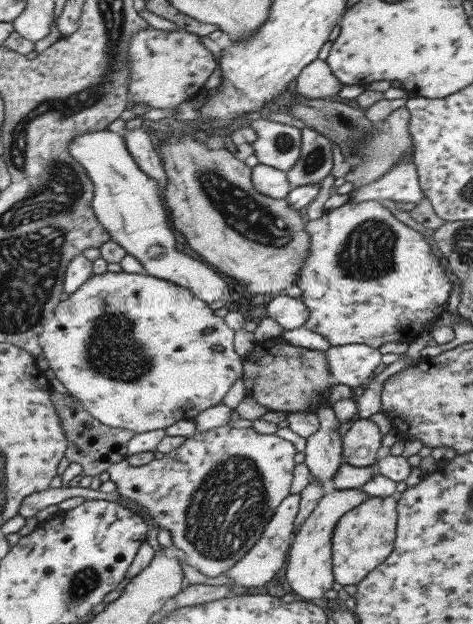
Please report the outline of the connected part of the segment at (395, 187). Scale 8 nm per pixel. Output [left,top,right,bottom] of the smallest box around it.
[349,157,423,203]

